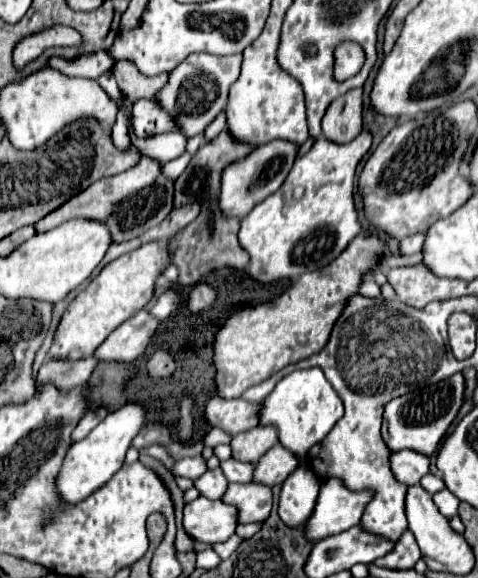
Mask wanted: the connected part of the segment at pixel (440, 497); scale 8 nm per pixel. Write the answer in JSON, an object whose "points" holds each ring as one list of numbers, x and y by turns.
{"points":[[445,488,445,490,441,490,441,492,435,492,433,494,433,502,435,502,435,506,443,512,443,516,445,518,449,518,449,516,455,516,457,514,457,506,459,506,459,500]]}

